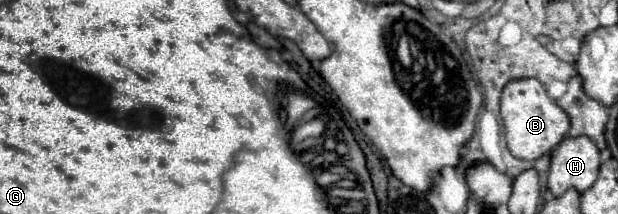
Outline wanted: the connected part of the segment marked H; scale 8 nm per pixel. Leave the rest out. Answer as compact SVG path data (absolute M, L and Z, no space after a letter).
M566 136L552 150L548 188L554 196L564 194L568 188L584 192L596 182L600 168L600 150L590 138Z

